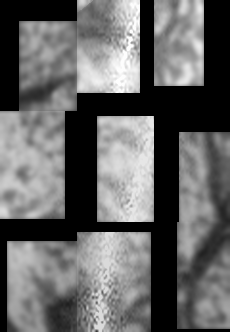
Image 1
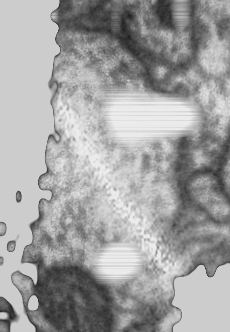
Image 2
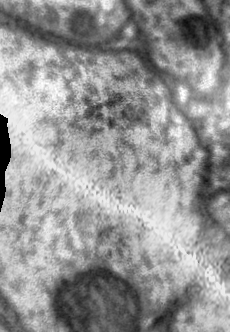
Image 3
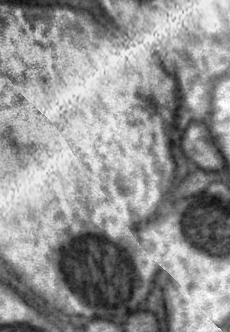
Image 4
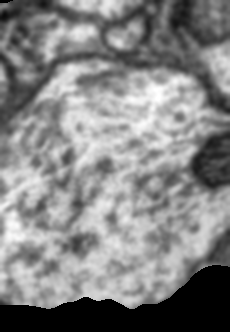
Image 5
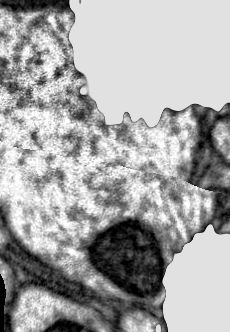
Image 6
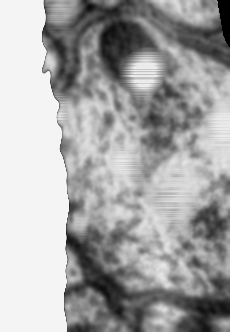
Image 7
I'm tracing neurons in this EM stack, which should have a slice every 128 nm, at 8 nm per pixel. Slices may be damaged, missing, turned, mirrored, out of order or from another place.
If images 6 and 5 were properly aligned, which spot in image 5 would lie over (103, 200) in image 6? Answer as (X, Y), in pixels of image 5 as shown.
(165, 184)

